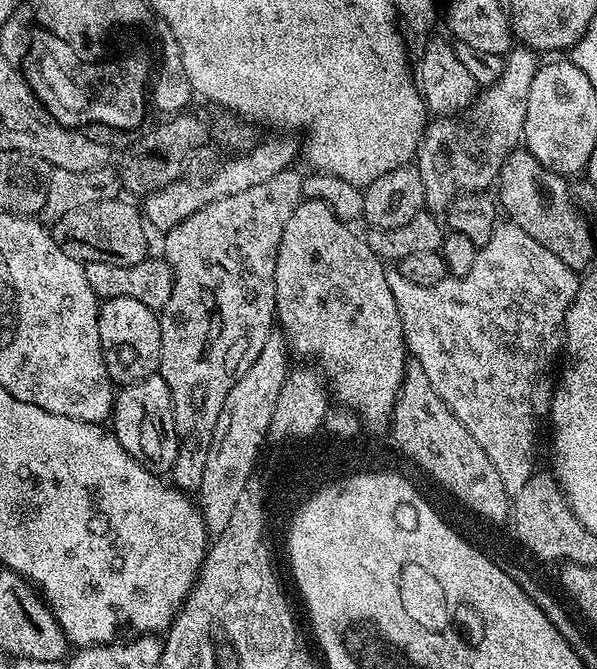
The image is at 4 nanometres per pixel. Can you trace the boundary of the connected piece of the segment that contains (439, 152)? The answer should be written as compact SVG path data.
M513 47L507 53L502 78L498 78L498 82L483 89L463 112L441 115L425 127L414 167L422 174L427 211L443 213L457 196L483 192L499 181L504 163L521 143L530 82L534 82L537 67L537 53L531 48Z

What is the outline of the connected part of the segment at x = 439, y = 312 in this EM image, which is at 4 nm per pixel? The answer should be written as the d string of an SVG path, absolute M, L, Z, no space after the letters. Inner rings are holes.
M504 222L496 227L491 243L500 244L500 248L481 247L470 274L449 276L438 286L414 286L398 270L392 270L388 272L388 285L398 306L411 359L426 370L430 386L438 390L438 398L470 430L470 438L486 450L486 458L494 462L502 486L514 494L526 486L538 468L536 435L540 432L540 419L545 419L552 407L554 373L564 347L564 315L576 294L578 280L560 258L514 223Z

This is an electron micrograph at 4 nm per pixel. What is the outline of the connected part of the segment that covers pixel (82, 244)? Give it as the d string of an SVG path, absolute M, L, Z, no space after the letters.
M117 198L74 210L55 221L50 231L60 249L83 265L90 262L110 262L128 268L131 264L142 263L149 255L144 228L146 229L146 224L142 219L141 209L137 205L135 208L134 205L127 204L124 198Z

